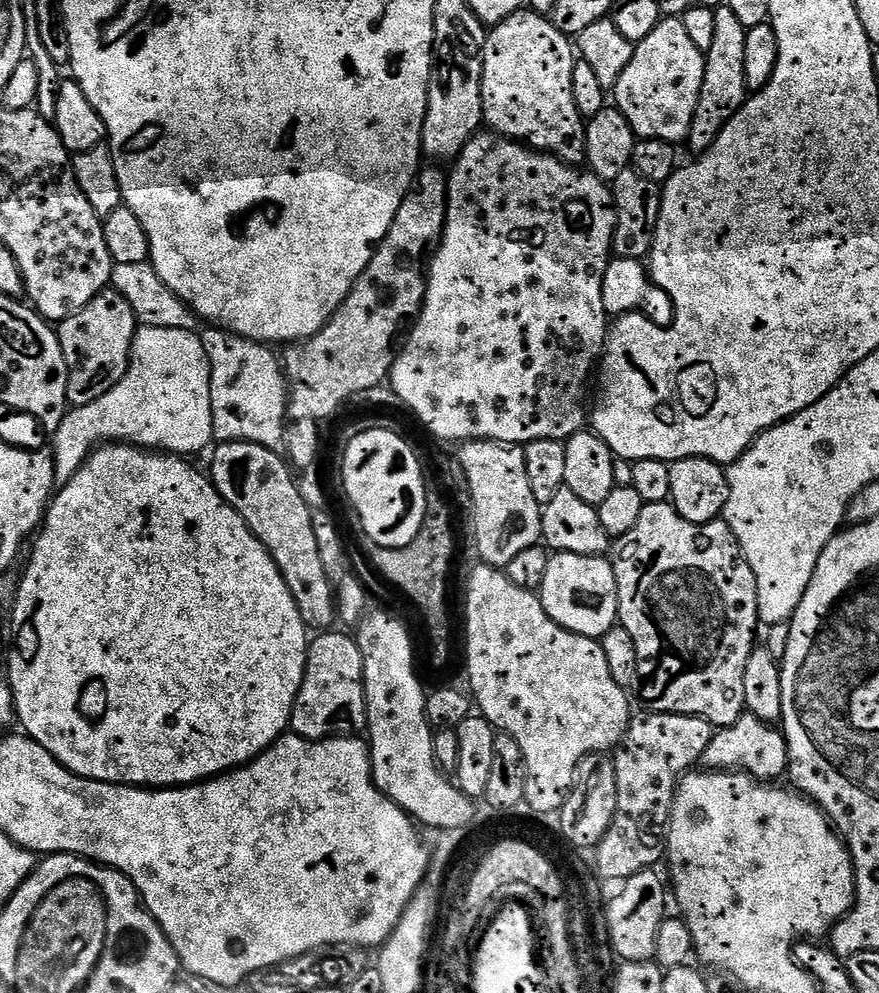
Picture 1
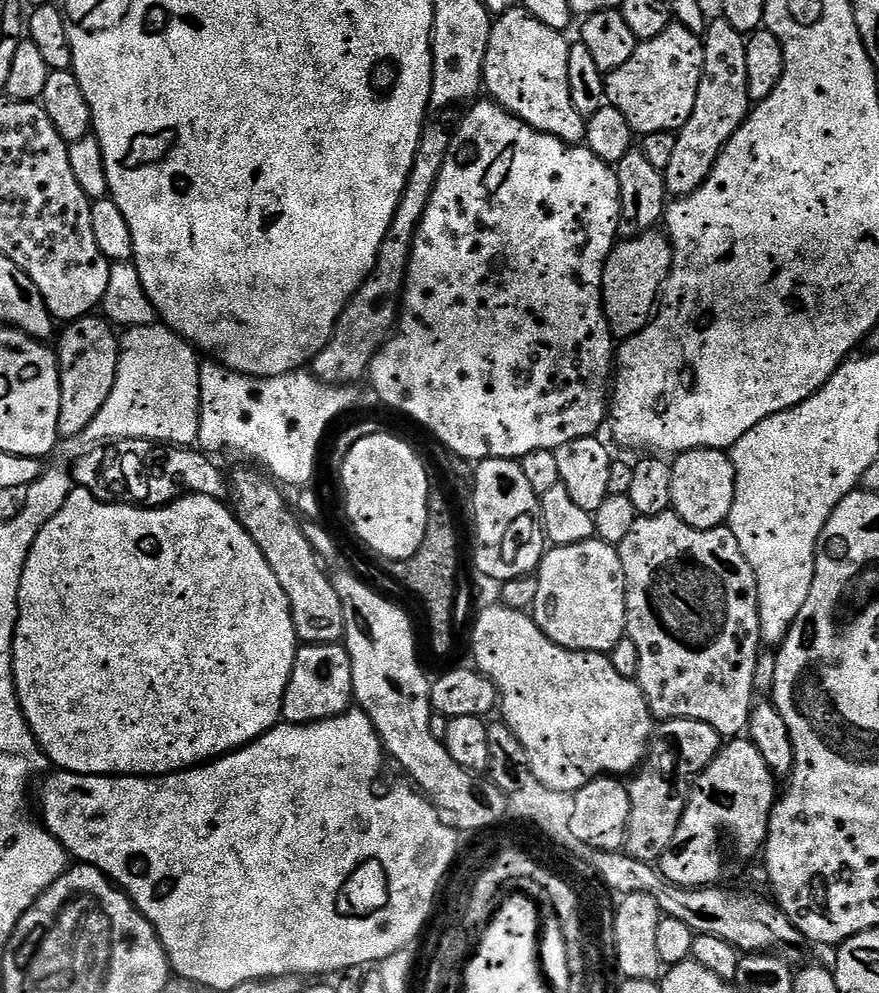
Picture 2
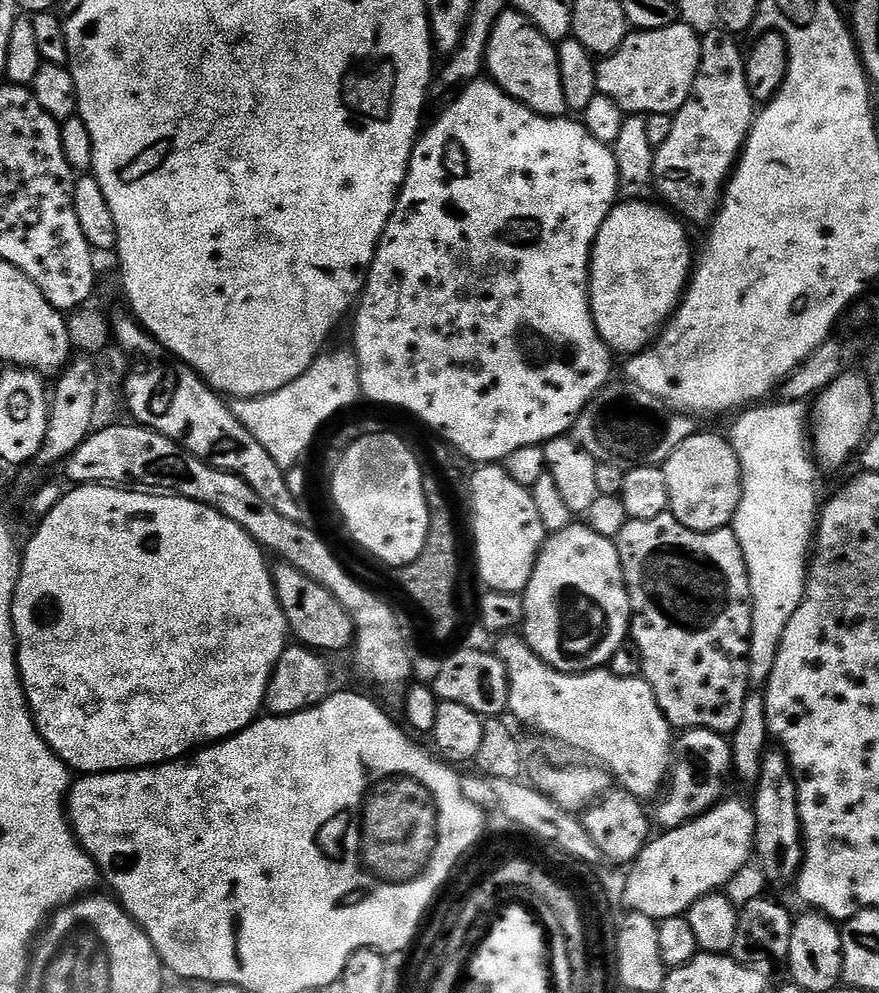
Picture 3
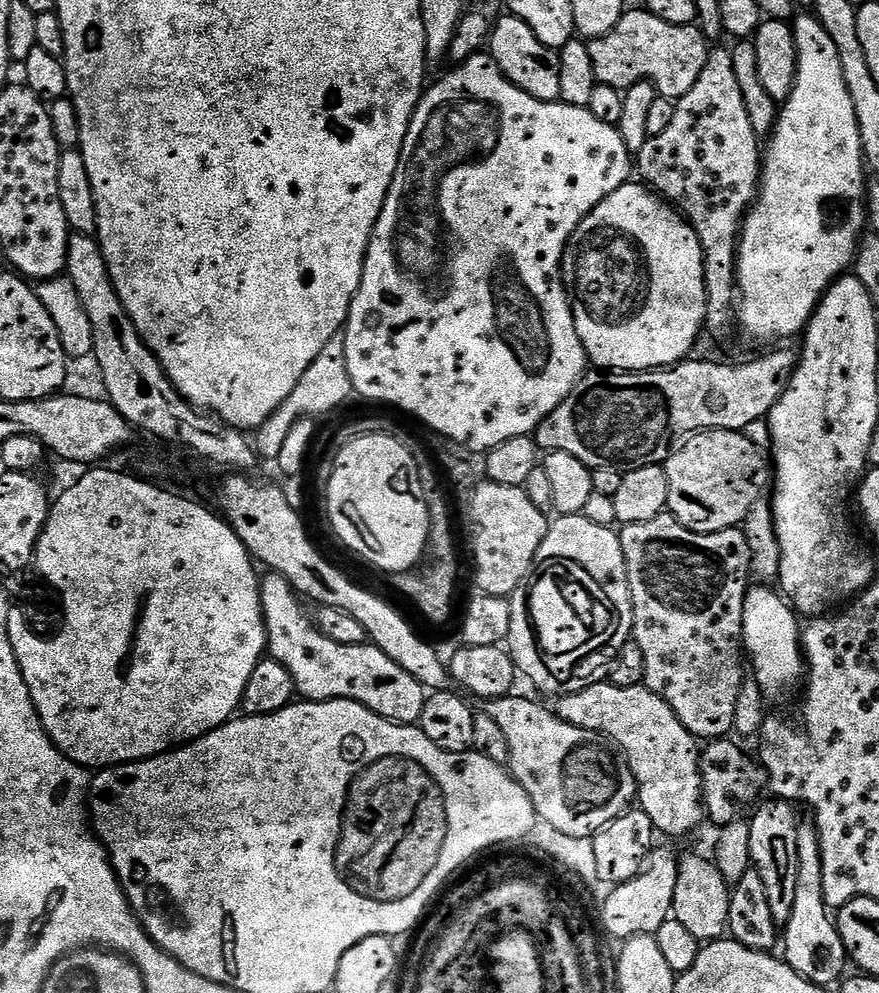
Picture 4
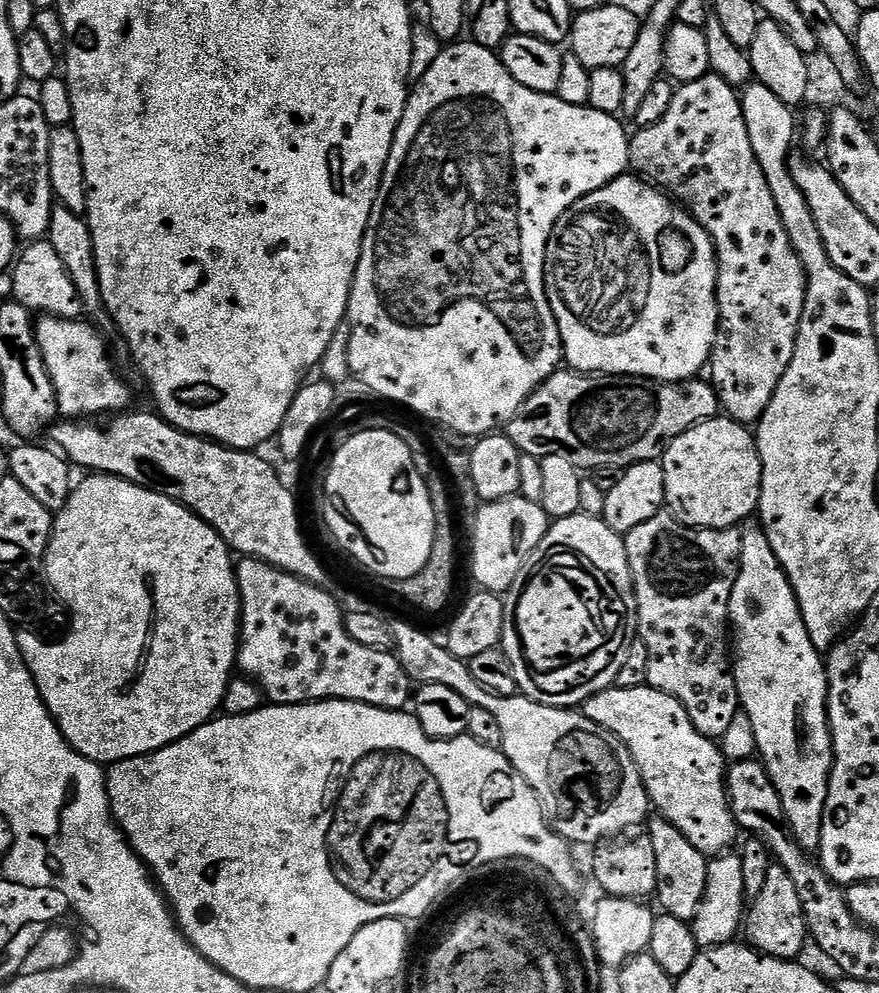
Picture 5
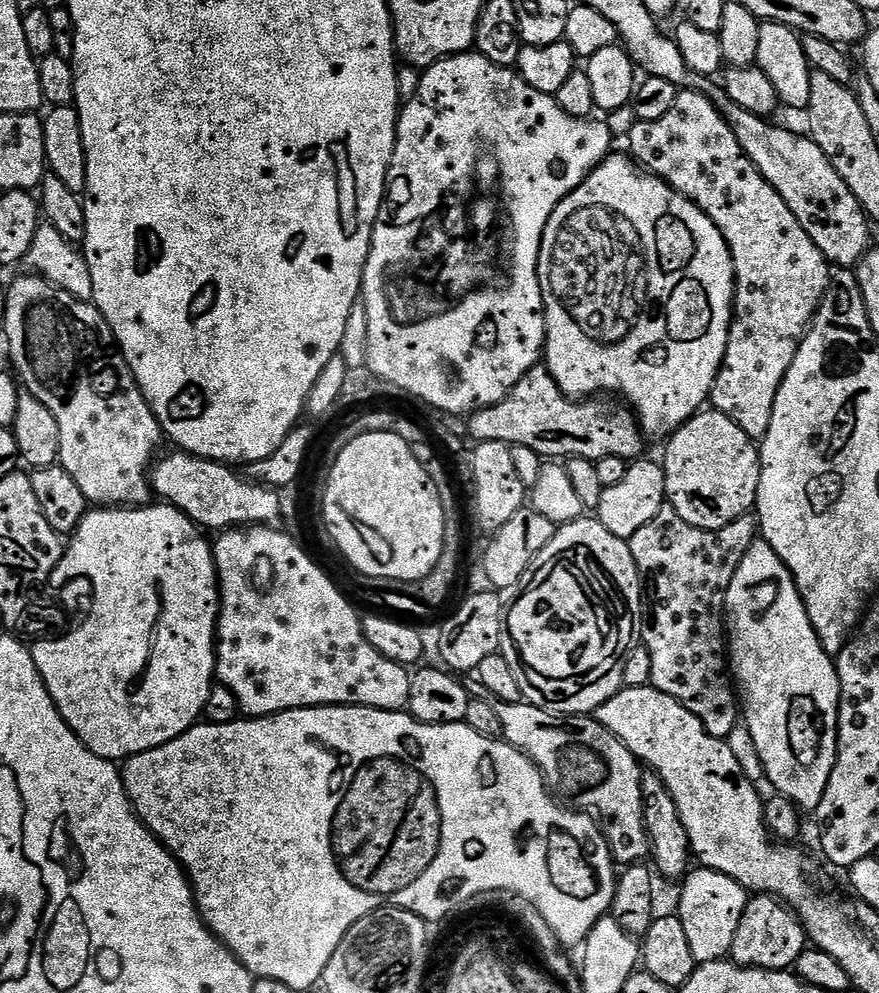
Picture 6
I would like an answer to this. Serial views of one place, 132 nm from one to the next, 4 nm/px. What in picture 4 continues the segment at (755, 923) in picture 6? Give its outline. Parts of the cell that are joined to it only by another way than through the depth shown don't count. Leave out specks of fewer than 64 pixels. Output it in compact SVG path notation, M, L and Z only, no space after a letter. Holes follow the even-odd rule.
M787 799L766 800L757 803L754 808L756 813L750 816L751 863L766 886L774 922L783 926L790 922L790 913L794 911L794 893L798 891L798 829L801 821L796 820L796 812L791 808L793 805Z

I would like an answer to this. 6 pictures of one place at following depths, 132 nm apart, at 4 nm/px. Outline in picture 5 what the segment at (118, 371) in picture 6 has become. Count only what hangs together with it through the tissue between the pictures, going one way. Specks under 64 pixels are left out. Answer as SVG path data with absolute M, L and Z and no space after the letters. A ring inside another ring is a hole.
M41 315L35 321L36 341L56 391L59 415L64 418L100 418L105 414L123 413L131 405L128 403L132 400L132 392L127 382L112 369L108 348L100 337L103 335L91 323L83 322L80 318L64 319L52 315Z

